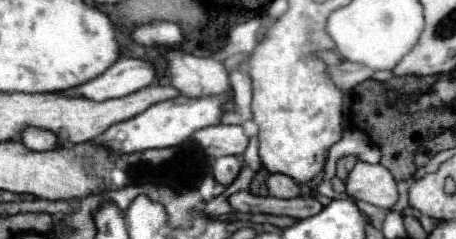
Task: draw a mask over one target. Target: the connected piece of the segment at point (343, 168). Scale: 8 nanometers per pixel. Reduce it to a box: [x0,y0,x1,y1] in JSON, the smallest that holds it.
[337,156,355,180]

